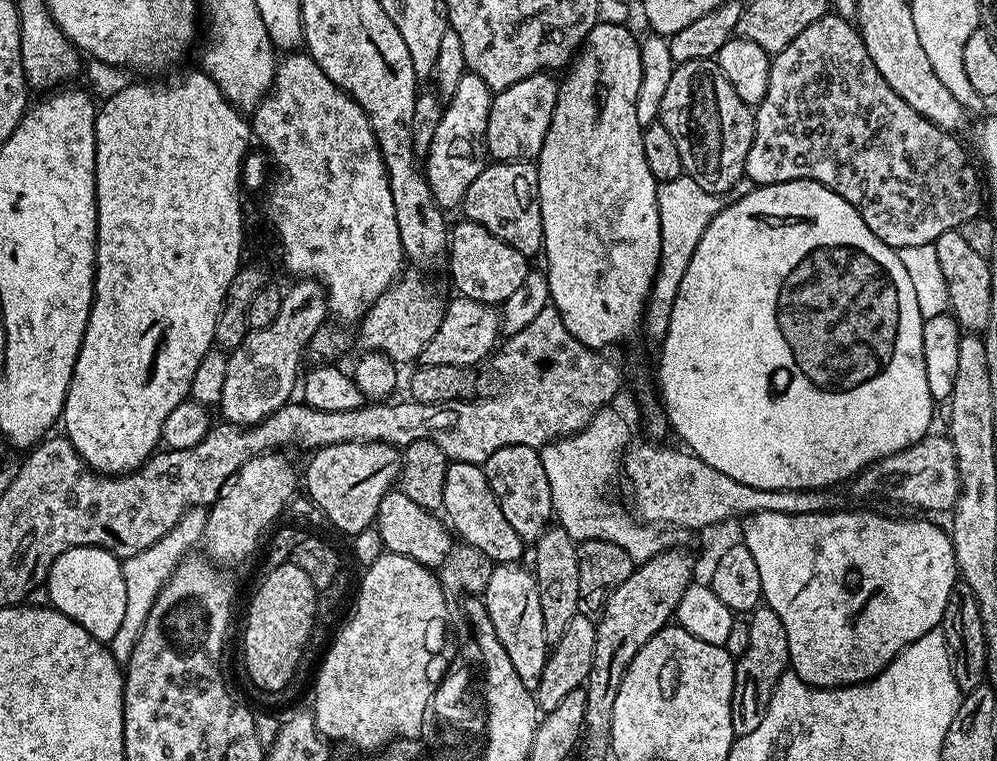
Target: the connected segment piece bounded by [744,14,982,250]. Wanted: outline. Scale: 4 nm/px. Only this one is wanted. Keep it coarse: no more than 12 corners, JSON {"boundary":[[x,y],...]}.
{"boundary":[[829,14],[771,57],[744,175],[882,242],[981,215],[951,132]]}

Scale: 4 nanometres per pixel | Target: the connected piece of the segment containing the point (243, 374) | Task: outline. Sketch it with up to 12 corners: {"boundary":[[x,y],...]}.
{"boundary":[[317,280],[228,352],[218,405],[261,424],[293,399],[300,358],[329,319]]}

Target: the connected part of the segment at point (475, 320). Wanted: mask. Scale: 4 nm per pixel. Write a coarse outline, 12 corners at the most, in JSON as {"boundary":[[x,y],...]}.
{"boundary":[[459,294],[420,364],[472,368],[501,339],[500,313]]}

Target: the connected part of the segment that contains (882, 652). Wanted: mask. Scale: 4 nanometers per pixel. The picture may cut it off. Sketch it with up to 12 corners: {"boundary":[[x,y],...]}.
{"boundary":[[753,512],[788,663],[873,680],[940,628],[951,535],[880,512]]}

